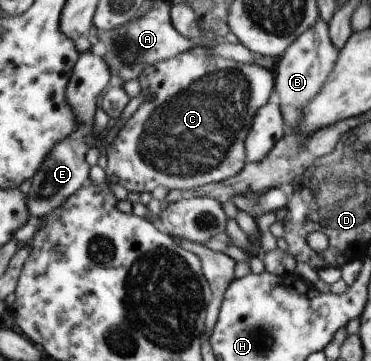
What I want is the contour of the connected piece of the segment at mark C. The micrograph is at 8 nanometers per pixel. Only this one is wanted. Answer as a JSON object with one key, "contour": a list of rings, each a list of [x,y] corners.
{"contour":[[[188,52],[143,68],[138,80],[141,84],[140,95],[147,100],[125,122],[116,138],[109,142],[106,148],[108,165],[104,170],[106,180],[137,194],[151,193],[157,186],[169,191],[194,191],[206,184],[237,176],[246,166],[243,144],[249,135],[249,128],[254,124],[259,108],[266,106],[273,84],[277,83],[277,77],[267,70],[267,64],[261,68],[255,66],[255,62],[249,64],[224,57],[193,56]]]}

